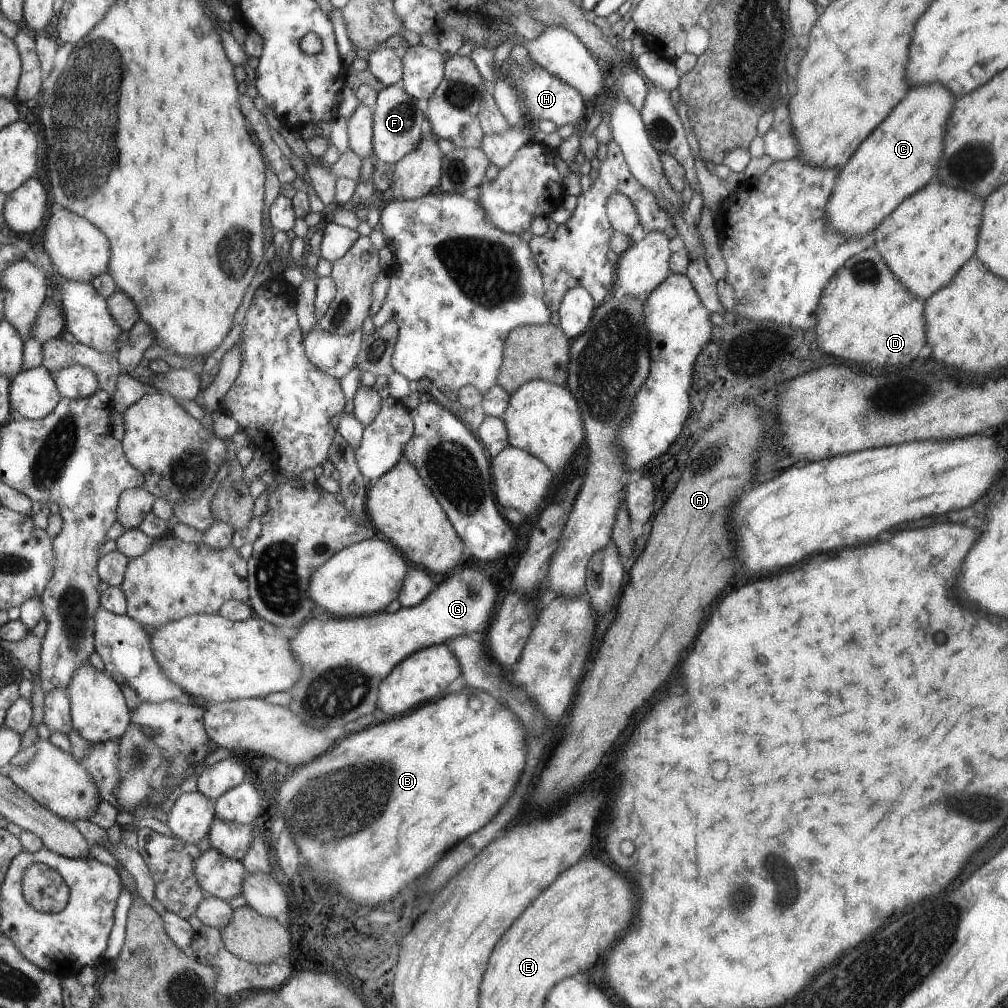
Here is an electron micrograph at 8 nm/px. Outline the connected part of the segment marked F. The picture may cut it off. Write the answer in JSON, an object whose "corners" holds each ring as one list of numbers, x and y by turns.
{"corners":[[398,82,383,87,377,96,374,106,374,158,392,165,404,159,409,152,420,146,422,140,422,124,427,100,417,99,405,91,403,84]]}

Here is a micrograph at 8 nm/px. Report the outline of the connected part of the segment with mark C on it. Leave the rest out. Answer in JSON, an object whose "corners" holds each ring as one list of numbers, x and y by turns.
{"corners":[[938,83,910,88,905,98,840,168,837,187,829,198,830,227,851,239,869,235,904,200,930,182,944,150,946,120,950,118,954,100,956,96]]}

